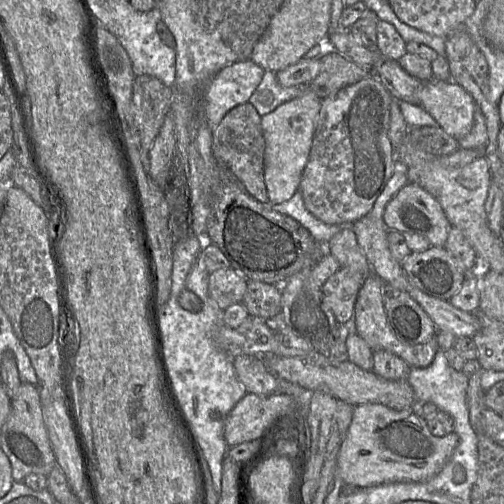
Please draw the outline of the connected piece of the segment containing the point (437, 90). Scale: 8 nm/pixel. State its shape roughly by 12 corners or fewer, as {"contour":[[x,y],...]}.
{"contour":[[453,80],[422,81],[418,103],[456,139],[476,103]]}

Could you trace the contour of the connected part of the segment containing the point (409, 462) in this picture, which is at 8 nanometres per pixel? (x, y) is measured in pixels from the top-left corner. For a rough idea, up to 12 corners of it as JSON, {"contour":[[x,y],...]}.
{"contour":[[356,405],[337,469],[348,488],[424,482],[455,432],[418,405]]}

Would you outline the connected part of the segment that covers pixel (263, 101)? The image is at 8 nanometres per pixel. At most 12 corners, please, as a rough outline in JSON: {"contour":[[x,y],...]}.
{"contour":[[266,70],[248,102],[264,116],[301,96],[305,86],[283,87]]}

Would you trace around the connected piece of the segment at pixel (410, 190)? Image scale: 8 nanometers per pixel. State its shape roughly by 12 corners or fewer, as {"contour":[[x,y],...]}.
{"contour":[[408,182],[386,205],[388,230],[444,247],[452,225],[436,199]]}

